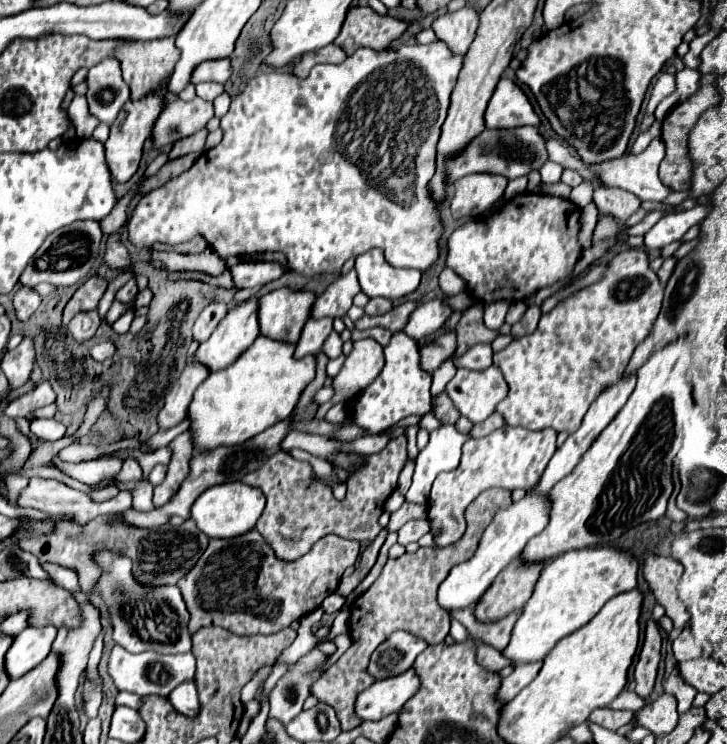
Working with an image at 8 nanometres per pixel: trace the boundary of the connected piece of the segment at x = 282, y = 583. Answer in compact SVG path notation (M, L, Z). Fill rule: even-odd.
M251 530L243 536L229 540L211 540L199 562L193 566L193 570L187 576L183 576L177 584L191 614L189 632L195 634L199 628L205 626L221 626L239 636L275 634L291 626L293 620L299 620L309 612L317 610L325 600L325 596L337 590L341 574L345 572L345 568L357 562L357 556L359 556L359 544L339 536L323 536L321 542L317 542L311 552L307 552L301 560L293 562L281 562L279 558L275 558L273 550L261 538L261 534L257 534L257 530Z

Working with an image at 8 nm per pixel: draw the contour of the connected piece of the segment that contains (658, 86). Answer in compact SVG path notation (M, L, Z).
M661 72L659 78L657 78L657 82L655 82L655 86L653 86L653 90L651 90L651 98L649 98L649 104L647 104L647 112L645 114L647 116L653 116L657 104L665 96L669 96L673 90L675 90L675 76L673 74L667 74L667 72Z

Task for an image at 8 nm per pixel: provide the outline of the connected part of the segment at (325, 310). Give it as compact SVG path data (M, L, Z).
M349 270L347 274L339 274L329 288L317 298L311 316L313 318L341 318L349 312L349 308L353 306L353 298L361 292L359 282L357 282L357 274L355 270Z

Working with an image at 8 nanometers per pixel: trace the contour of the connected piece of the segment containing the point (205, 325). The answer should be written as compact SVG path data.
M213 302L207 308L203 308L203 312L199 314L199 318L193 326L193 340L199 342L199 344L205 342L225 314L227 314L227 306L221 304L221 302Z

